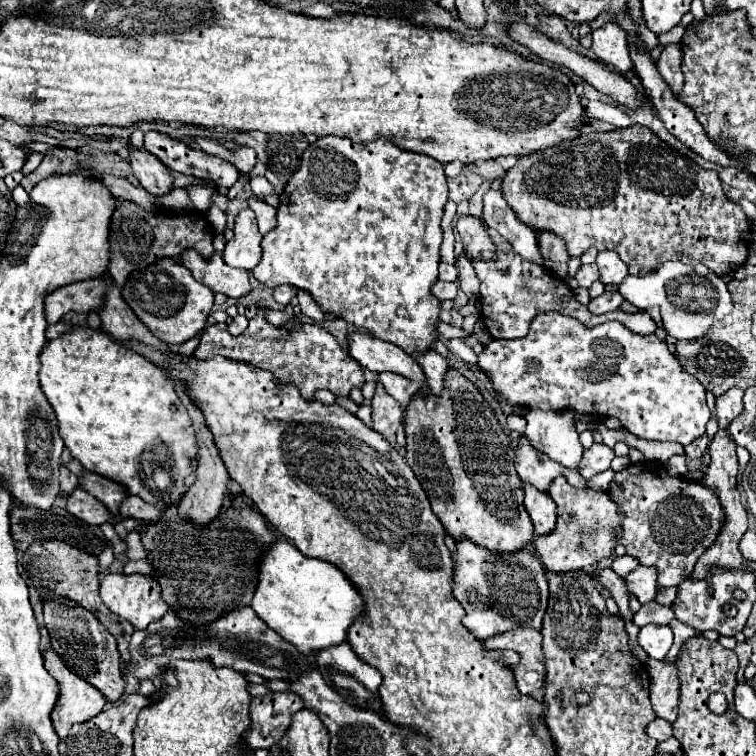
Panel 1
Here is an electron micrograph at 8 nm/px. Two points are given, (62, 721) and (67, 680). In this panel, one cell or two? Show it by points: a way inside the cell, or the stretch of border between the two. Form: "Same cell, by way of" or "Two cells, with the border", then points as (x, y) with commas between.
Same cell, by way of (69, 701)

